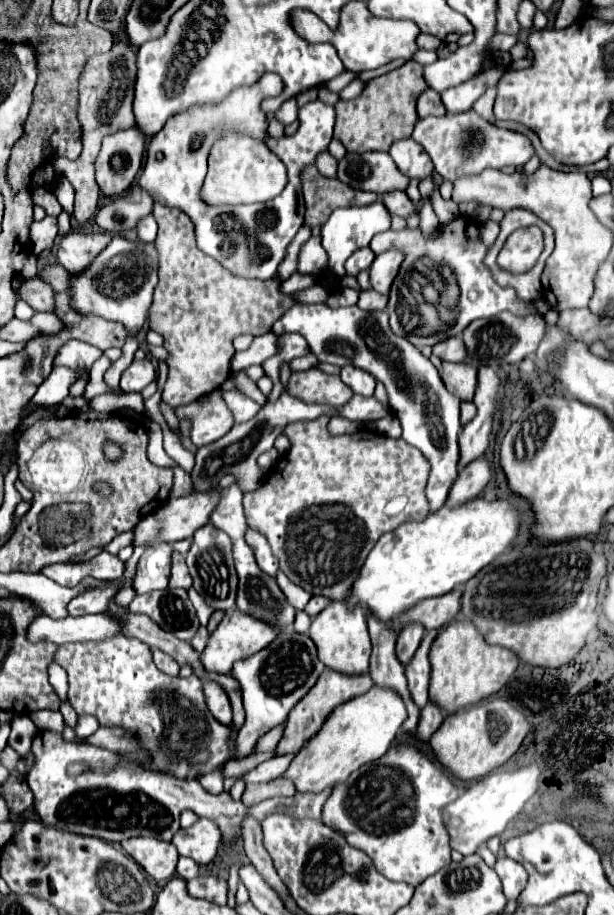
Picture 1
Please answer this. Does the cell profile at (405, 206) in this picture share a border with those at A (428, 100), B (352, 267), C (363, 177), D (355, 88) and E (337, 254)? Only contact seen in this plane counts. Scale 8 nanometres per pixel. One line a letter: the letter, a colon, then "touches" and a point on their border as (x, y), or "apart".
A: apart
B: apart
C: touches (392, 191)
D: apart
E: touches (386, 207)

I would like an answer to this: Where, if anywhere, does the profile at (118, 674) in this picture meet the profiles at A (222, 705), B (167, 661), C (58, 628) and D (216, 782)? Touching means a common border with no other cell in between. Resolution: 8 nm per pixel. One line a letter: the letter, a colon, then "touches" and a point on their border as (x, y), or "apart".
A: touches (209, 708)
B: touches (160, 669)
C: touches (89, 640)
D: touches (209, 772)

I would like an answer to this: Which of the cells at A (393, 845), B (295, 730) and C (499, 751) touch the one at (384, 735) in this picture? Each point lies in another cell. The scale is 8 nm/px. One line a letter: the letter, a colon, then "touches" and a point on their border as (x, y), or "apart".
A: touches (363, 765)
B: touches (311, 736)
C: apart

